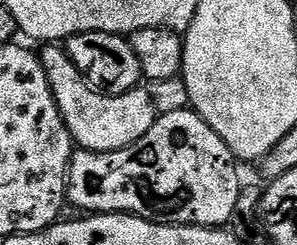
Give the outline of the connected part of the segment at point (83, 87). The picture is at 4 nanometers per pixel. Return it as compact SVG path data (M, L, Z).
M49 42L40 49L41 65L47 74L47 82L51 86L51 94L55 94L55 102L59 106L59 114L63 114L63 122L67 122L67 130L73 136L73 143L78 149L87 152L114 152L123 150L147 130L158 118L158 110L153 101L153 93L148 87L132 88L122 96L108 96L96 92L94 88L81 77L75 62L66 54L64 47Z

